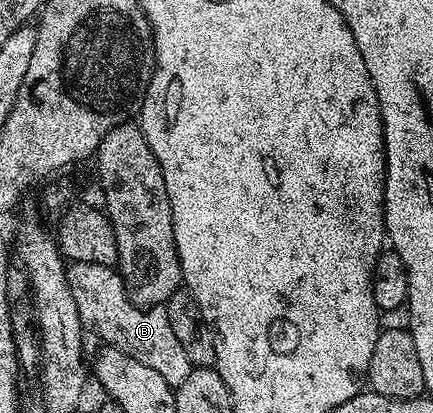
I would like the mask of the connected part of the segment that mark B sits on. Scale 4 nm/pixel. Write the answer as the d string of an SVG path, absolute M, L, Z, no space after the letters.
M71 263L66 268L67 284L71 287L73 301L77 301L77 313L84 328L103 338L109 347L116 347L129 357L137 357L149 369L161 373L171 387L177 388L193 370L181 341L173 334L173 325L169 325L166 306L138 307L123 287L123 276L115 267L89 265L88 263Z

